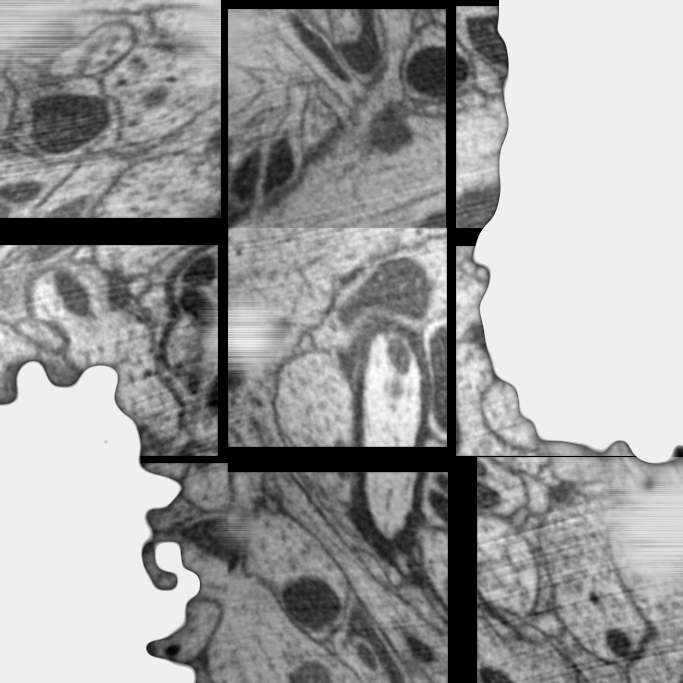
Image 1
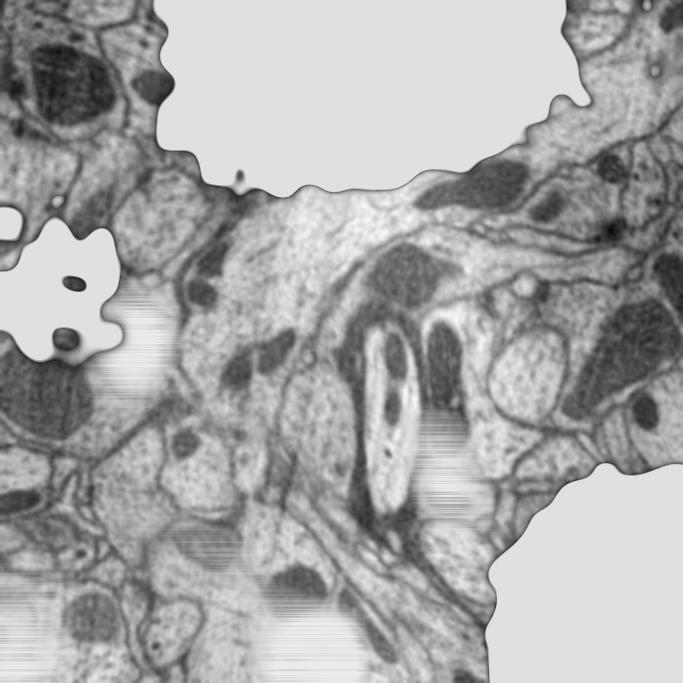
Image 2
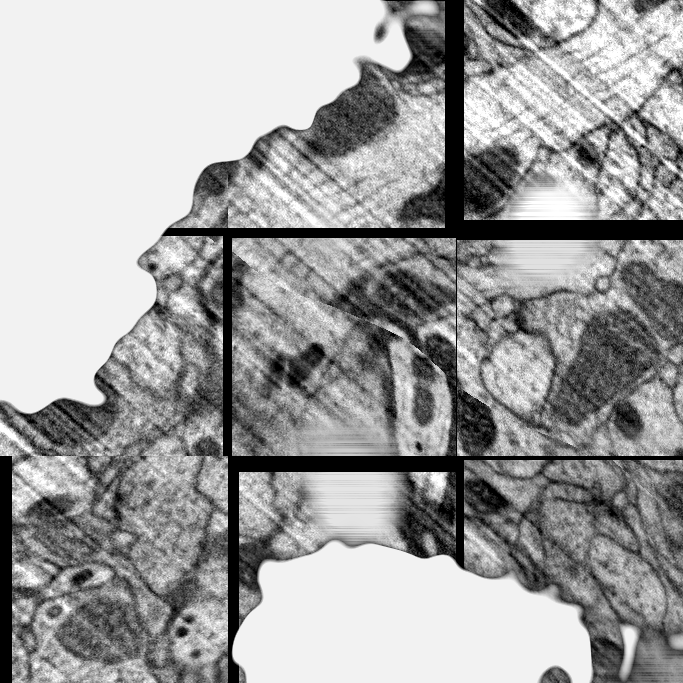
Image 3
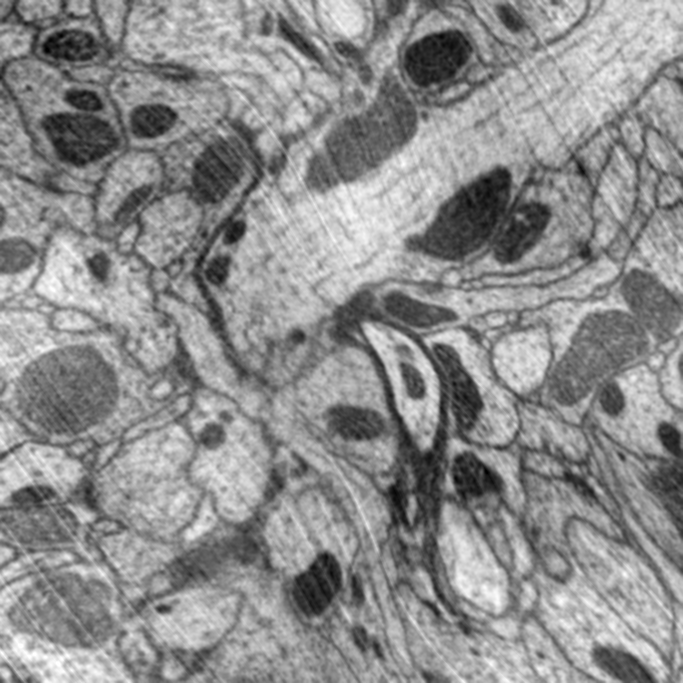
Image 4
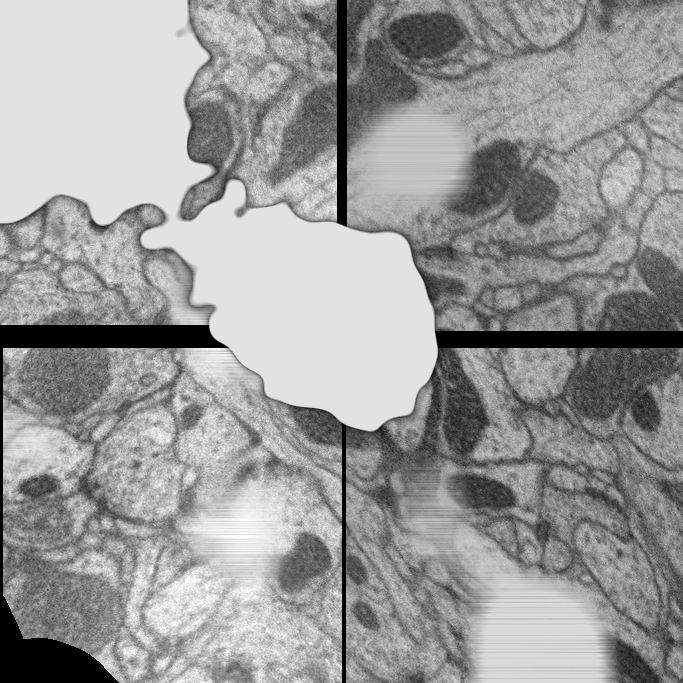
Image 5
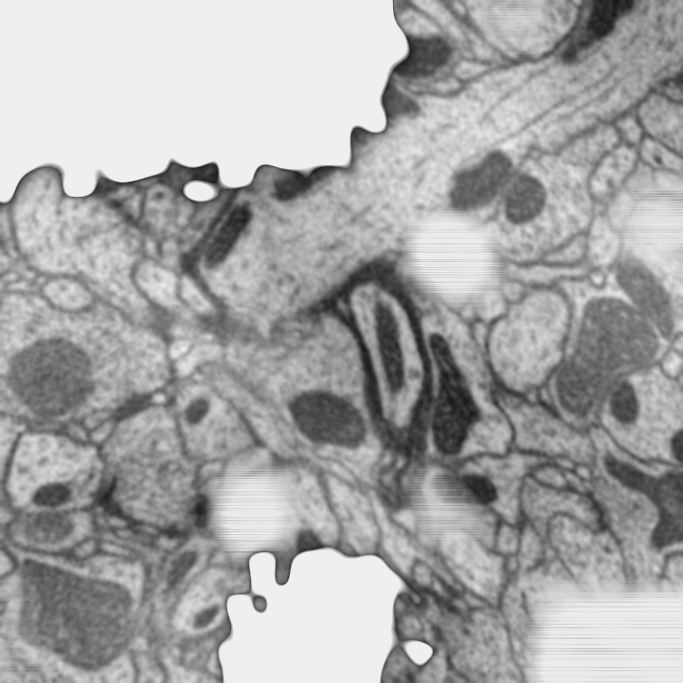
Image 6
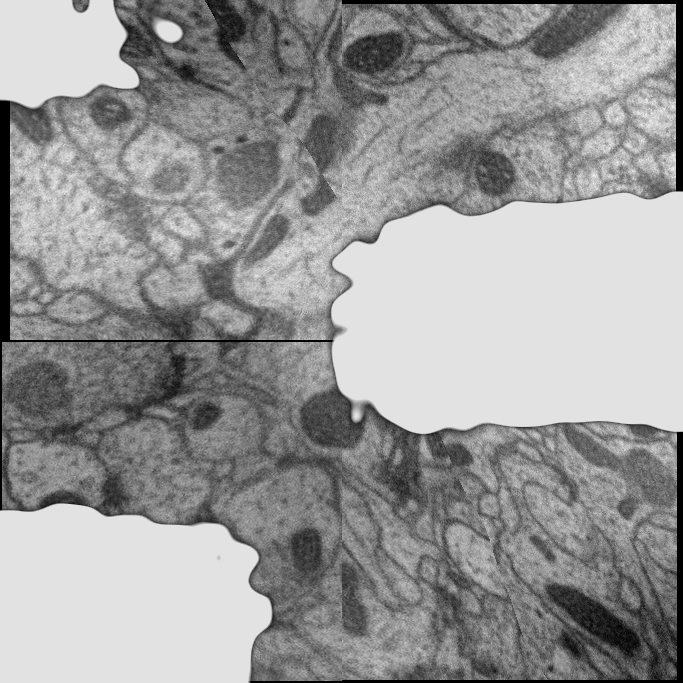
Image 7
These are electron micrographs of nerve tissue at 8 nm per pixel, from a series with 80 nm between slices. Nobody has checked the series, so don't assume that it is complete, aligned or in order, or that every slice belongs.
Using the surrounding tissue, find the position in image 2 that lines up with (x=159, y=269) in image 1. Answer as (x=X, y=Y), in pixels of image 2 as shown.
(x=170, y=268)

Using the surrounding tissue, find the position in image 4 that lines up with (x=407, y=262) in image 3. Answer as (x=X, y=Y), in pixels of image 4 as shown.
(x=401, y=287)

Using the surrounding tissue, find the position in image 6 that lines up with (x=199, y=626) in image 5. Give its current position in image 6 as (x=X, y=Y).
(x=211, y=632)

